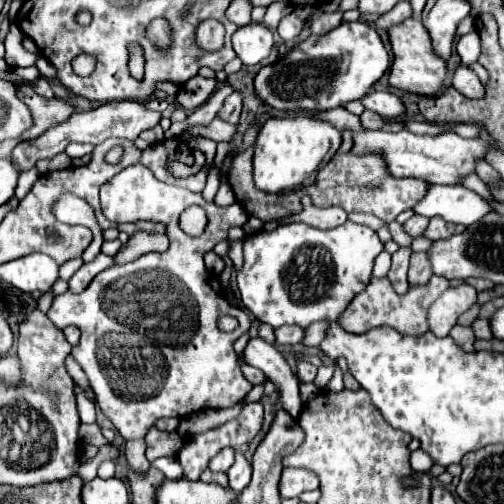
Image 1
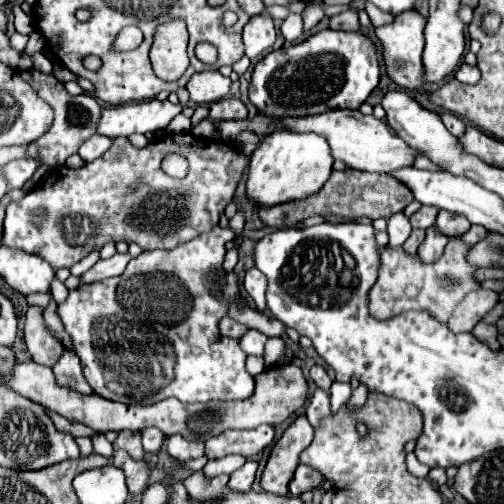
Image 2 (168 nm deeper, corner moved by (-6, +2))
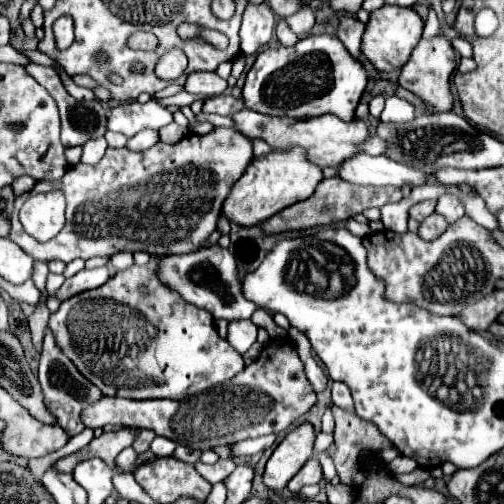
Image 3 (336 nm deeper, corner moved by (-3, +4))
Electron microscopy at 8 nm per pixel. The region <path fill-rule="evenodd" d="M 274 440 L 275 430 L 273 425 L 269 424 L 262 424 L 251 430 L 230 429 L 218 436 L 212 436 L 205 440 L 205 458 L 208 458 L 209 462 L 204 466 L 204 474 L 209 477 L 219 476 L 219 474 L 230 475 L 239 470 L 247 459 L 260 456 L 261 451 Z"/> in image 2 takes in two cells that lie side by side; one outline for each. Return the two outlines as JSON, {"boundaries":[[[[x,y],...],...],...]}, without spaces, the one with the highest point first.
{"boundaries":[[[[269,424],[251,430],[226,430],[205,440],[205,458],[217,459],[231,454],[242,455],[246,459],[256,458],[274,440],[275,430]]],[[[235,454],[217,459],[209,459],[203,471],[209,477],[219,476],[219,474],[230,475],[234,471],[239,470],[246,461],[245,456]]]]}

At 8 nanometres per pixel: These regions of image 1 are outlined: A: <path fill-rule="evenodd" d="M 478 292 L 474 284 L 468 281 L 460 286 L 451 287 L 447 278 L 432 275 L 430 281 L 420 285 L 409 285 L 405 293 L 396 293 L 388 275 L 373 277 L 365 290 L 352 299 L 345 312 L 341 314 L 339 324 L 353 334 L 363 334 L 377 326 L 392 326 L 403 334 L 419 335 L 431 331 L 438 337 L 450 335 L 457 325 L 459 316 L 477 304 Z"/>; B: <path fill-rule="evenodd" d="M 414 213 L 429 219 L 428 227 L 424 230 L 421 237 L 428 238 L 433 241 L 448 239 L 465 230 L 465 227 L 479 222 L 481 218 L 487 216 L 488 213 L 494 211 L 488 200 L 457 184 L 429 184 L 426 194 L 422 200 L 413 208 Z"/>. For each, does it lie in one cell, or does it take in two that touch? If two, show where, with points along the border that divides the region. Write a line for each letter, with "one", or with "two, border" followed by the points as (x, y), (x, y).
A: two, border (451, 287), (448, 287), (429, 306), (427, 315), (429, 330)
B: two, border (428, 218), (437, 215), (445, 221), (460, 223), (464, 227)

